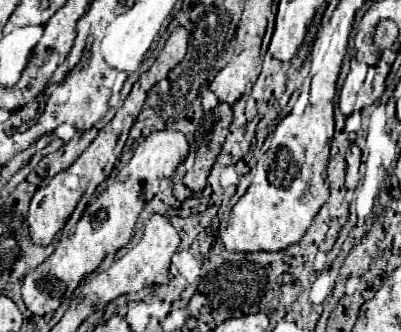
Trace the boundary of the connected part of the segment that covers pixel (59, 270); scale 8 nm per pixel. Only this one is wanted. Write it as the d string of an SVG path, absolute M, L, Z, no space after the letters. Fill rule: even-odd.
M154 130L134 150L134 156L118 172L110 188L106 188L96 198L96 202L84 210L70 236L62 238L54 254L26 274L22 284L22 298L32 314L44 316L46 312L54 312L62 304L62 300L72 296L84 276L94 272L108 254L116 254L130 242L136 220L146 204L146 194L150 194L150 190L158 190L164 178L166 182L172 178L174 170L186 160L188 150L190 146L186 136L176 130Z

